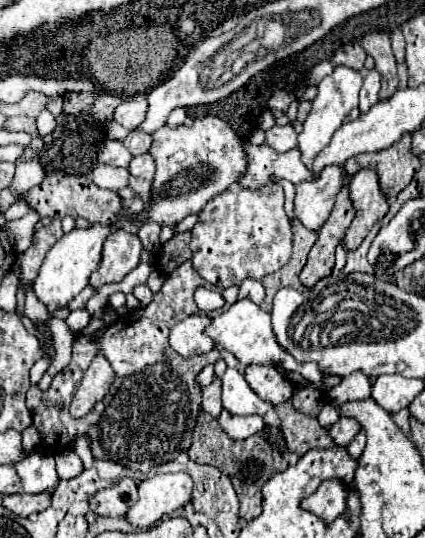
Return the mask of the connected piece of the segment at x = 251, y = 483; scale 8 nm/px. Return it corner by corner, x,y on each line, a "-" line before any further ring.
201,412
197,418
193,438
191,438
191,448
187,450
187,454
193,462
215,466
217,470
221,470
223,474
231,478
231,484
239,496
239,518
247,522
261,512
261,486
275,472
281,472
287,468
285,458
277,450
273,450
261,434
255,434
247,440
231,440
219,426
217,418
205,412

